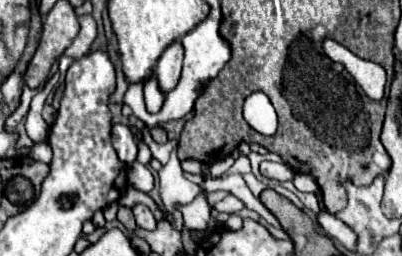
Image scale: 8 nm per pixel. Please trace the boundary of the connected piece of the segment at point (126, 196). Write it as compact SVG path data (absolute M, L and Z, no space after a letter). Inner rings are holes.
M127 188L127 190L123 192L123 196L119 198L119 204L121 204L121 206L127 206L127 208L133 208L135 204L145 204L149 210L153 210L153 214L155 214L157 220L163 218L163 214L157 210L155 202L153 202L145 192L139 192L139 190L135 190L135 188Z

